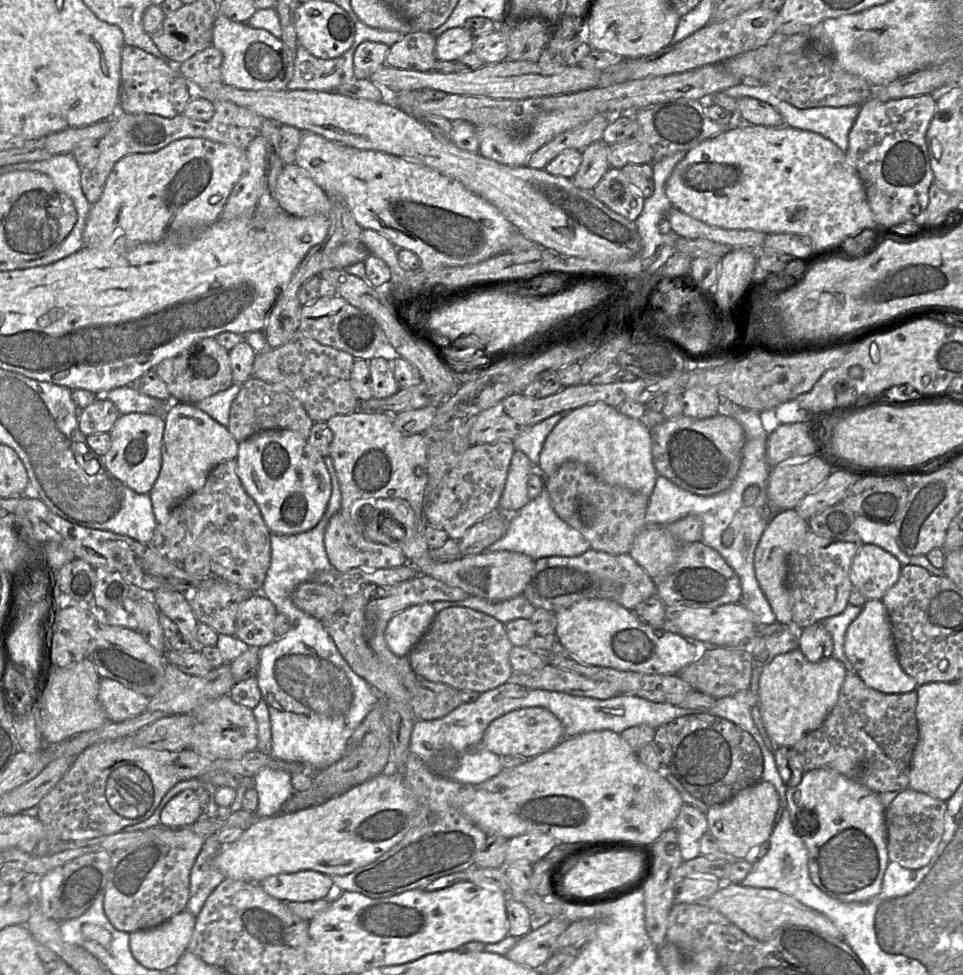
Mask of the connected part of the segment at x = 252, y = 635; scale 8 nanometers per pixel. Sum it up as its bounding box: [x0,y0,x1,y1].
[235,595,277,647]

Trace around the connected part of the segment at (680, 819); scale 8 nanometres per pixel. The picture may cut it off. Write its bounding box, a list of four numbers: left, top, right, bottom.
[671,803,708,861]

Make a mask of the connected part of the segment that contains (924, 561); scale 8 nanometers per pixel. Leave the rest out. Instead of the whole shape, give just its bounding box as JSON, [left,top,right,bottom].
[854,515,946,576]

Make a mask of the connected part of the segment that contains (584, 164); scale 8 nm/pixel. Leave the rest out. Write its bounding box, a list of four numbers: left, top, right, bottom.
[571,140,610,191]

